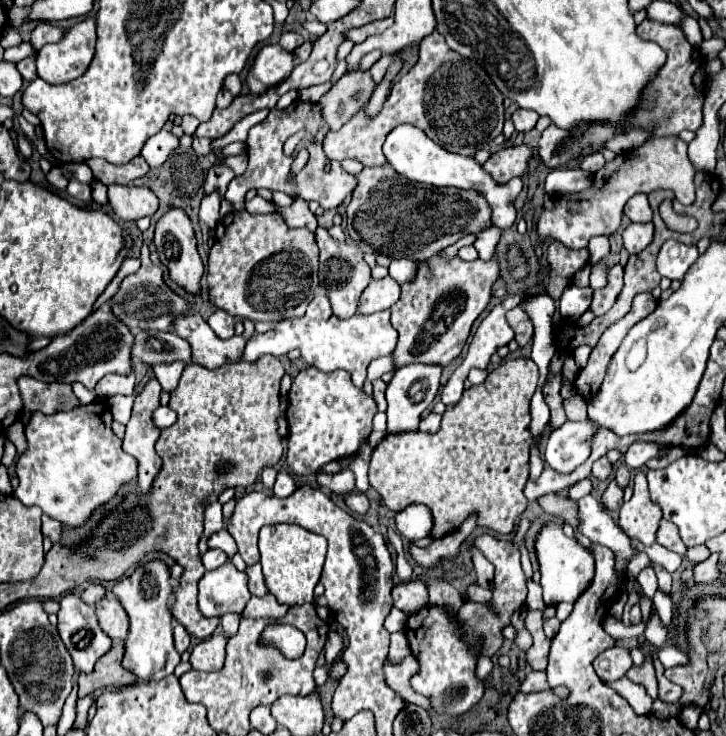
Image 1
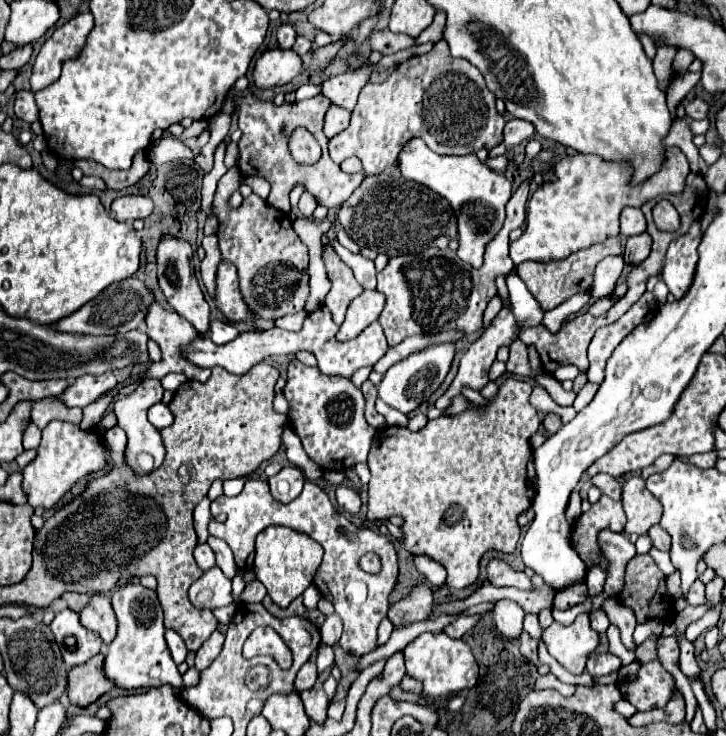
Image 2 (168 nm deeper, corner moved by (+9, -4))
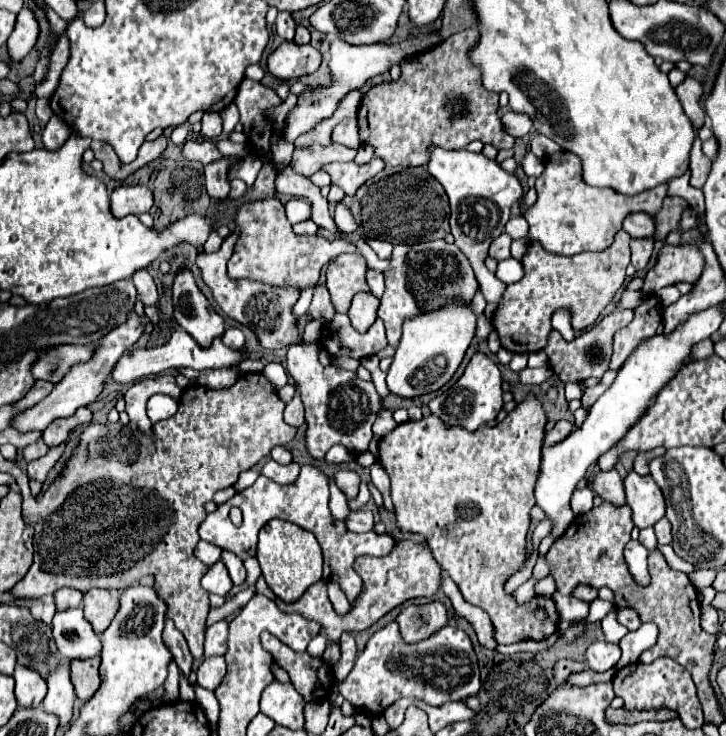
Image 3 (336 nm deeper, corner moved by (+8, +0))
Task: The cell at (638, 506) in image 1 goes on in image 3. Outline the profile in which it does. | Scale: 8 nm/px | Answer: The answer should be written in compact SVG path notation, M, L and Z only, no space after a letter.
M630 472L624 478L626 504L634 512L634 524L638 528L654 526L660 518L664 518L664 496L652 476L640 476Z

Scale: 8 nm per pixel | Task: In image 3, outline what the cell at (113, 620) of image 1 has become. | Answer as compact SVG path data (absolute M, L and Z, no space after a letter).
M92 588L84 594L84 618L92 624L96 634L102 634L114 620L120 608L118 590L100 590Z

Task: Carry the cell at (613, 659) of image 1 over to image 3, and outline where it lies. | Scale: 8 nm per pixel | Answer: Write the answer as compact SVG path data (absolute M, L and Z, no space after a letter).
M594 642L586 650L586 664L594 672L606 672L620 660L620 646L610 642Z

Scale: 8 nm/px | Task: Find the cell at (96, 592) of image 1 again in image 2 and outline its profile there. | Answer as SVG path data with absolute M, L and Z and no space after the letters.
M69 592L69 594L63 594L63 600L67 600L67 606L69 606L73 612L81 612L81 610L85 608L85 604L89 602L89 596L87 596L87 594Z

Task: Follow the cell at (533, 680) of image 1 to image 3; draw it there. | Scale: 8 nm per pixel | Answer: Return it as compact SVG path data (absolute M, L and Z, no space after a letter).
M610 668L606 670L604 674L598 674L598 672L592 672L592 670L582 670L582 672L574 672L568 676L568 684L570 686L588 686L588 684L594 684L594 682L610 682L616 674L616 668Z

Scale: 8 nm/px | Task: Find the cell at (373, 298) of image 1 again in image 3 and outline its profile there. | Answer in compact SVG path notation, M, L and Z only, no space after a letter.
M358 292L358 294L354 296L348 316L350 316L350 320L352 320L352 326L354 326L358 332L366 332L366 330L374 324L378 304L380 304L380 300L378 300L372 292Z

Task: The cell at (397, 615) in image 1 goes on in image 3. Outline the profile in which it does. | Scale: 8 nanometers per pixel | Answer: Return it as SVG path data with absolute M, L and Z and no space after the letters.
M396 621L390 622L386 628L378 630L368 640L364 652L356 658L352 672L346 676L344 684L340 684L342 696L348 702L352 702L352 706L356 706L364 712L368 710L370 714L382 714L398 698L418 698L430 706L442 706L444 702L464 700L466 696L472 696L478 690L480 690L480 670L478 670L472 642L464 630L454 628L454 626L444 626L436 632L436 636L430 636L416 644L404 644L404 642L400 642L400 632L398 632Z

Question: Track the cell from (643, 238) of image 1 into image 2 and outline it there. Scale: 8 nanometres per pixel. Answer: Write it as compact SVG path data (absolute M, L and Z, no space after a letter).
M645 232L645 234L639 234L639 236L627 238L623 258L625 258L627 264L637 266L649 256L649 252L651 252L651 236Z

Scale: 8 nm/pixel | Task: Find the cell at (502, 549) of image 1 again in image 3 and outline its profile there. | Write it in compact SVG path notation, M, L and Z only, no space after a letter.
M546 576L546 578L542 578L542 580L536 580L534 590L536 590L538 596L552 596L552 594L556 592L554 578L552 578L552 576Z

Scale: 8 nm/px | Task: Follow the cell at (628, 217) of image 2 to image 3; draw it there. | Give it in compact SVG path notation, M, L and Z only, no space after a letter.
M634 212L634 214L626 216L624 230L632 238L648 238L654 234L654 220L652 220L652 216L646 216L646 212L642 212L642 214Z

